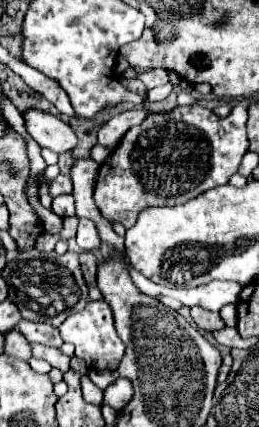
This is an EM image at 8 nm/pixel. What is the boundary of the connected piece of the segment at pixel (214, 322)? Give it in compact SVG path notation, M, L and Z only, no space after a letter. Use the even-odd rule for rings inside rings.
M192 308L192 320L196 322L196 326L200 330L208 330L208 332L214 332L214 330L222 330L224 328L224 322L220 318L218 312L210 312L210 310L204 310L204 308Z

